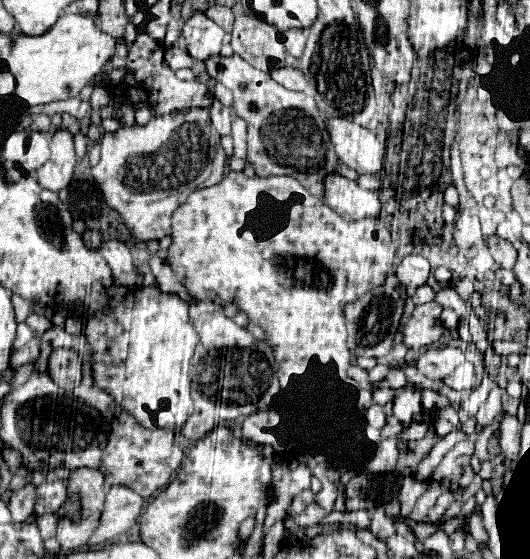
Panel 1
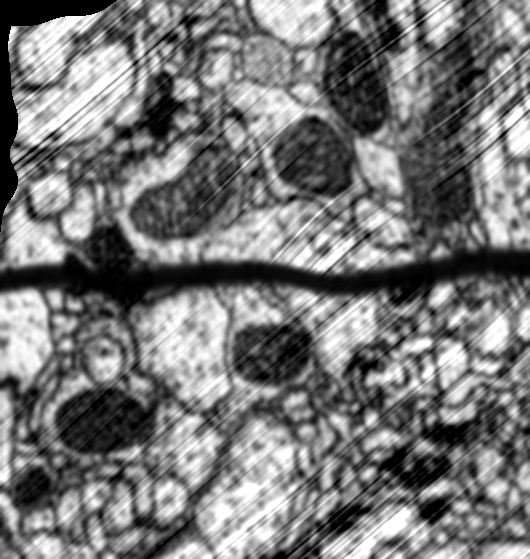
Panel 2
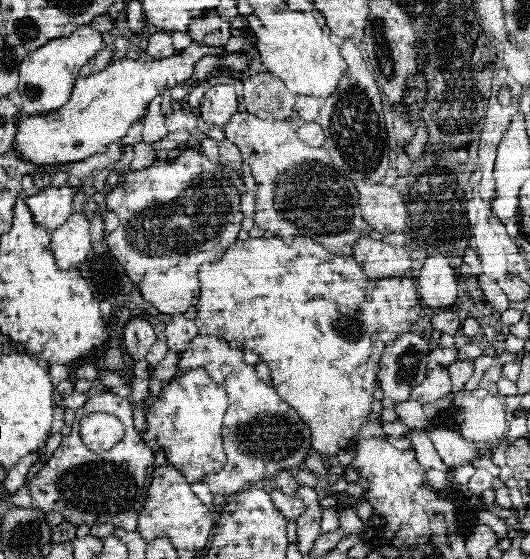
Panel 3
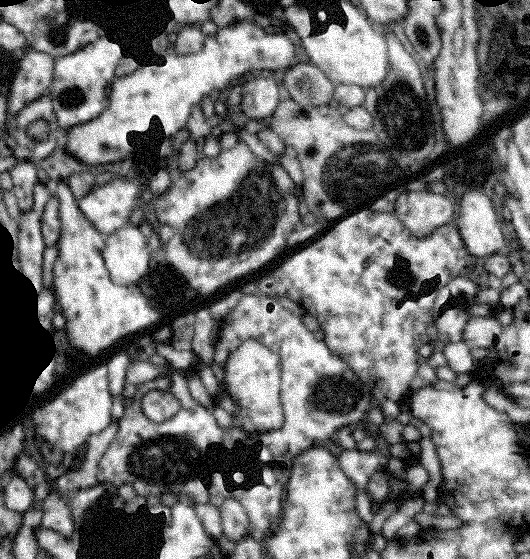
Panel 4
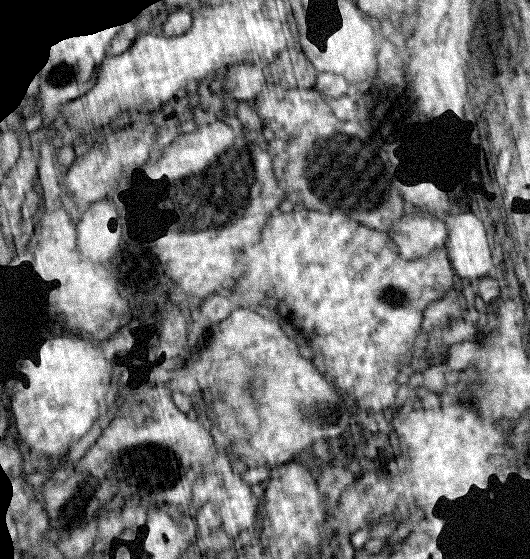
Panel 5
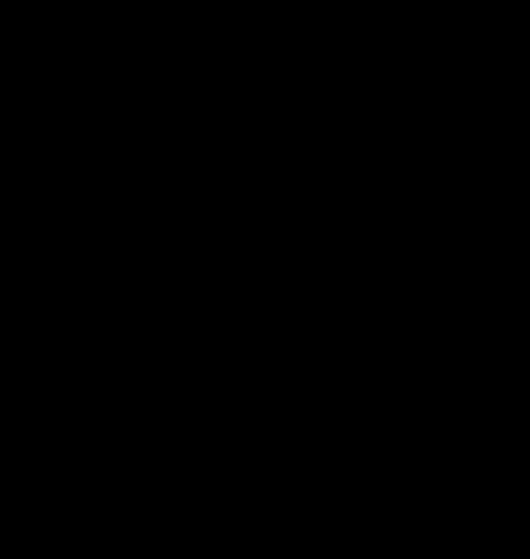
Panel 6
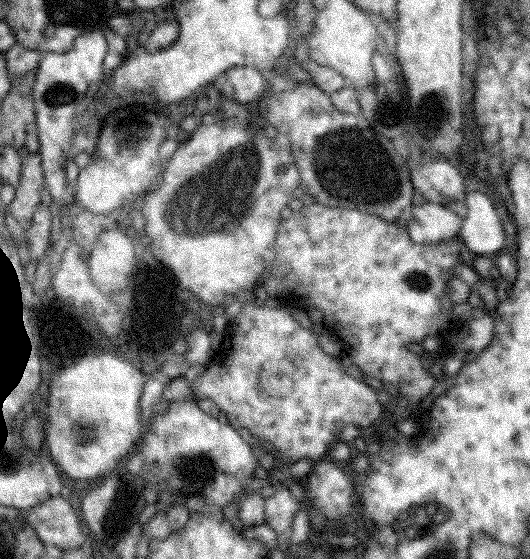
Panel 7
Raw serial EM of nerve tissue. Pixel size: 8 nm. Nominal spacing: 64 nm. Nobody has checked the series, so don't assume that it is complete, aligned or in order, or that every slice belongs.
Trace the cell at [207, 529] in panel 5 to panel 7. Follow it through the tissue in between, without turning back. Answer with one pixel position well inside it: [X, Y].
[253, 508]

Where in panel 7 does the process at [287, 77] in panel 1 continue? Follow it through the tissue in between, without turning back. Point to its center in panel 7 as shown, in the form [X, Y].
[347, 100]

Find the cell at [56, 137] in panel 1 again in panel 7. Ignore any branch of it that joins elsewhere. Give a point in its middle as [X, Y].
[112, 260]

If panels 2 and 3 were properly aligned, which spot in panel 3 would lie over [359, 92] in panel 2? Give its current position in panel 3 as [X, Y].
[360, 133]

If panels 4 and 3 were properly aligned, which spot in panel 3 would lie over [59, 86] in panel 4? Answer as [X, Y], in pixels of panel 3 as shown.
[25, 80]

